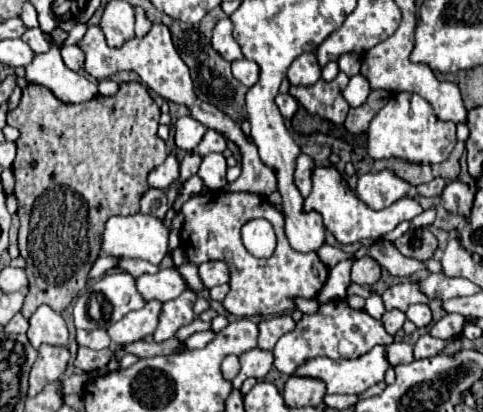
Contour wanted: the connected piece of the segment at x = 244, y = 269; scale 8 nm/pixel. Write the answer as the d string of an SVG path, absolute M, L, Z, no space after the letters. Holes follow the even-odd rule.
M209 190L207 194L191 196L181 206L181 214L185 216L181 228L181 248L187 260L195 266L209 260L221 260L229 266L230 290L223 300L223 306L233 316L249 318L293 312L295 298L317 298L323 284L327 282L329 268L319 260L315 252L303 254L289 246L283 234L283 214L265 196L249 192ZM251 218L265 218L275 228L277 250L267 260L249 254L241 242L239 230Z

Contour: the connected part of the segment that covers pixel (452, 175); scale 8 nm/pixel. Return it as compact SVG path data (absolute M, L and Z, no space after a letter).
M457 142L451 156L445 162L441 162L441 178L445 178L445 180L455 180L457 178L457 174L459 174L459 158L461 158L463 152L465 152L465 144Z

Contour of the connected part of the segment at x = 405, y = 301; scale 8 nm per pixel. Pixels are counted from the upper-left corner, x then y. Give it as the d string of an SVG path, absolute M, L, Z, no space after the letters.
M403 282L403 284L391 286L383 294L383 302L385 302L387 310L397 308L397 310L405 312L409 308L409 304L417 304L417 302L429 304L429 298L419 290L419 286L415 282Z

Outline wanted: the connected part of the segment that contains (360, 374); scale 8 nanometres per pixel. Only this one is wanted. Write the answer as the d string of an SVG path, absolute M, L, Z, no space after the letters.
M375 346L371 352L355 358L355 360L331 360L327 356L317 356L313 360L305 360L305 364L301 364L301 368L297 368L297 372L293 372L291 376L301 376L301 378L317 378L325 384L327 394L363 394L369 386L381 382L385 378L385 372L389 368L389 362L385 358L383 346Z

